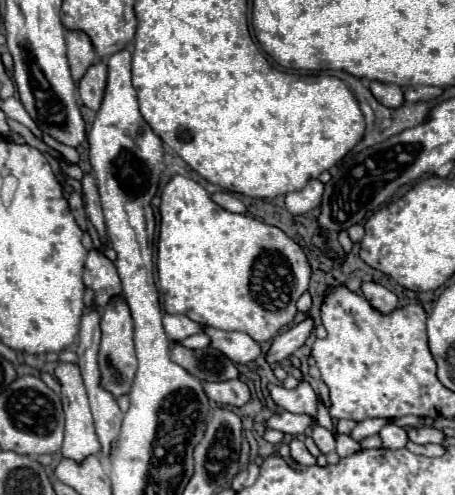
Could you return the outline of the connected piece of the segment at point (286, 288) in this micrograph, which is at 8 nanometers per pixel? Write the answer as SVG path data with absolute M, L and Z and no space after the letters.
M174 176L160 204L160 240L158 240L158 282L168 314L182 314L202 326L220 330L238 330L254 342L272 340L284 326L296 318L296 300L308 290L310 266L302 248L282 230L260 222L250 214L234 214L210 200L210 194L192 178Z

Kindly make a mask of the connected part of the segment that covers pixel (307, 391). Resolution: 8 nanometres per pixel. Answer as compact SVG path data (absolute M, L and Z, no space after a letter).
M300 382L296 390L286 390L282 386L270 386L270 396L278 406L292 414L306 414L316 418L318 414L318 400L314 398L314 390L308 382Z

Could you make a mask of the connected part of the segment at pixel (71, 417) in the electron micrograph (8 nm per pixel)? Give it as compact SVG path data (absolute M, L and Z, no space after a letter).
M60 362L56 366L56 370L54 370L54 376L58 378L58 382L62 386L62 406L64 406L64 414L66 414L66 432L64 432L62 454L66 458L72 458L72 460L86 458L88 454L98 454L100 452L100 442L98 442L96 432L94 432L94 422L92 422L92 414L90 414L88 394L86 394L86 386L84 386L84 380L82 380L78 364Z

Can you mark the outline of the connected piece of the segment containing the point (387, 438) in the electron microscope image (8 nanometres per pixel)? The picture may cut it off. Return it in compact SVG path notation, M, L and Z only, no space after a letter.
M386 424L378 434L380 434L382 442L384 442L384 448L390 448L390 450L404 448L406 442L408 442L406 430L400 428L400 426L396 426L396 424Z

